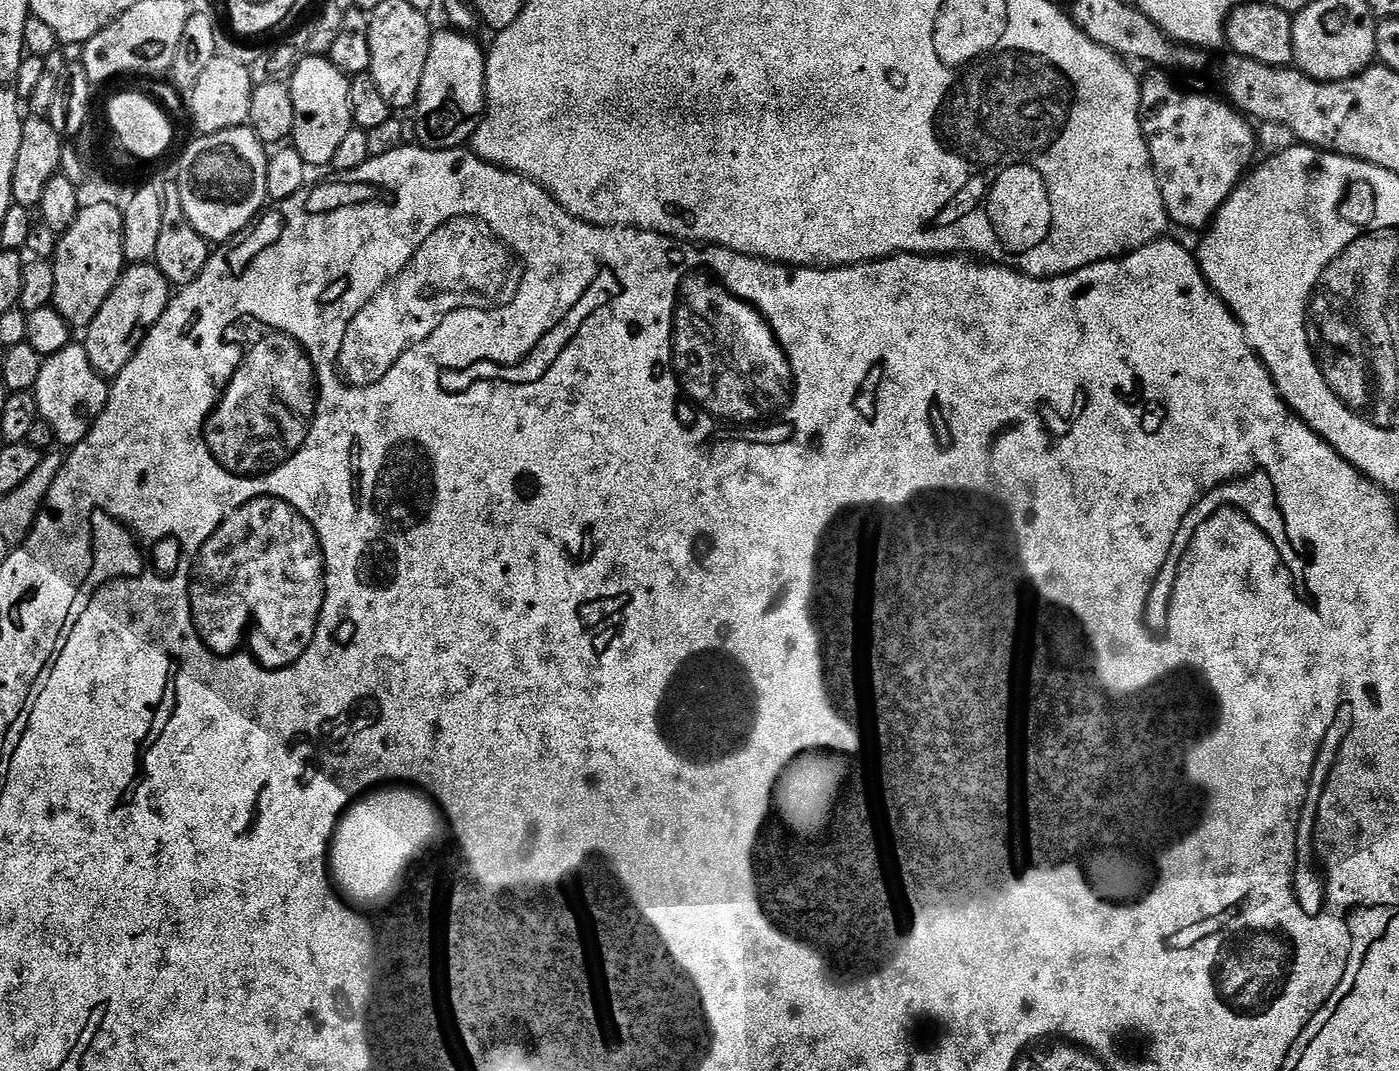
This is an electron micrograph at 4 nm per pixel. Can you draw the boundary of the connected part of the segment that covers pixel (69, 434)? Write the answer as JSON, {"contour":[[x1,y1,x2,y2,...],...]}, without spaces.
{"contour":[[70,342,62,350,41,363,38,382,34,389,39,419,52,427,55,443,75,446,88,436,97,418,108,404,110,384,96,371,83,343]]}

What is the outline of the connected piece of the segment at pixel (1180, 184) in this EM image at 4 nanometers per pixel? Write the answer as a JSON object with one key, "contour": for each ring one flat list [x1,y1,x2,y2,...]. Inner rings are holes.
{"contour":[[1152,70,1148,77,1143,77,1140,85,1140,125,1148,139,1152,168,1162,190,1169,221,1184,228,1204,230,1215,220,1218,210,1249,171,1252,155,1256,152,1256,132,1251,128,1253,125,1249,117,1237,111,1231,103,1203,96,1200,92,1183,92,1168,76,1171,75,1167,71]]}

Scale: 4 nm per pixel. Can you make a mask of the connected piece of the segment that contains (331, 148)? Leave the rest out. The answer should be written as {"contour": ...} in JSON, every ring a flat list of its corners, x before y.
{"contour":[[305,55,291,73,290,91,296,115,290,137,291,147,296,148,298,154,302,154,302,158,313,169,320,168,323,164,331,165,338,146,341,146,345,141,346,134,354,128,352,122,352,80,349,73,343,72,336,64,333,64,328,56]]}

